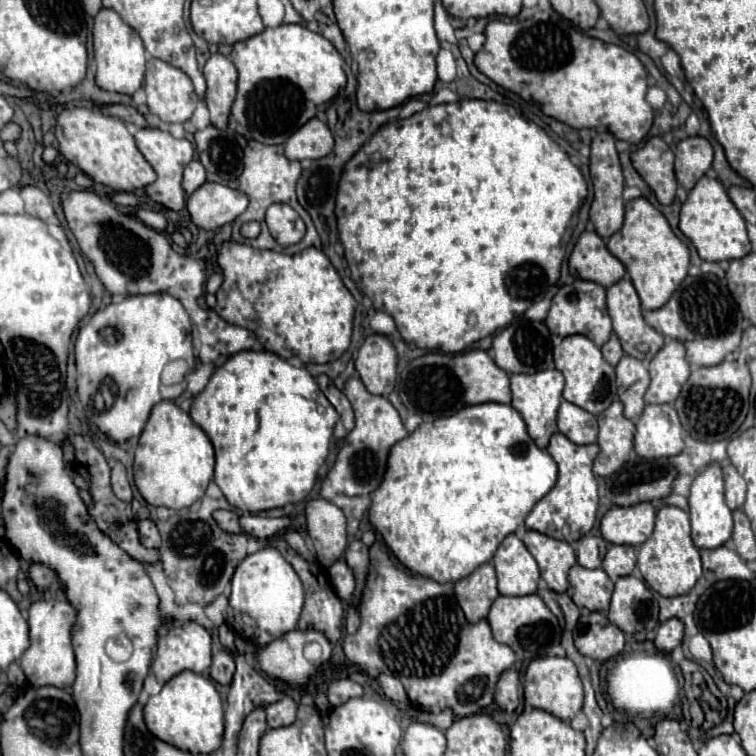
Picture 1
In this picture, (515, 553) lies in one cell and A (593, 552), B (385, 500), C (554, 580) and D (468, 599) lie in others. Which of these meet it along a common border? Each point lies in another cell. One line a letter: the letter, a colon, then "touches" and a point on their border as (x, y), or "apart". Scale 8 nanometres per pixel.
A: apart
B: touches (501, 542)
C: touches (532, 556)
D: touches (495, 577)

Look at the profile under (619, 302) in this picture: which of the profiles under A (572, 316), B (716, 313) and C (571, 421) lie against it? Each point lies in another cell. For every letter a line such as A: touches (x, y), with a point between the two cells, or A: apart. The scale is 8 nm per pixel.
A: touches (607, 310)
B: touches (651, 326)
C: apart

